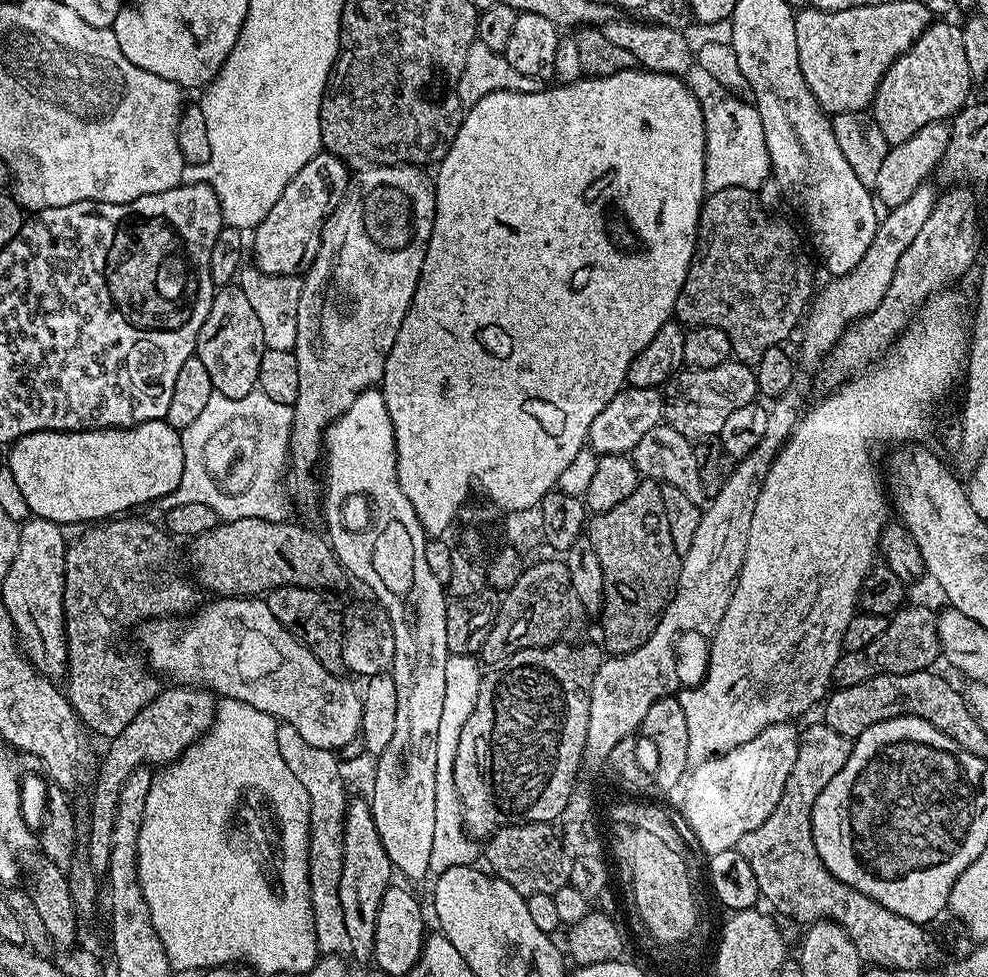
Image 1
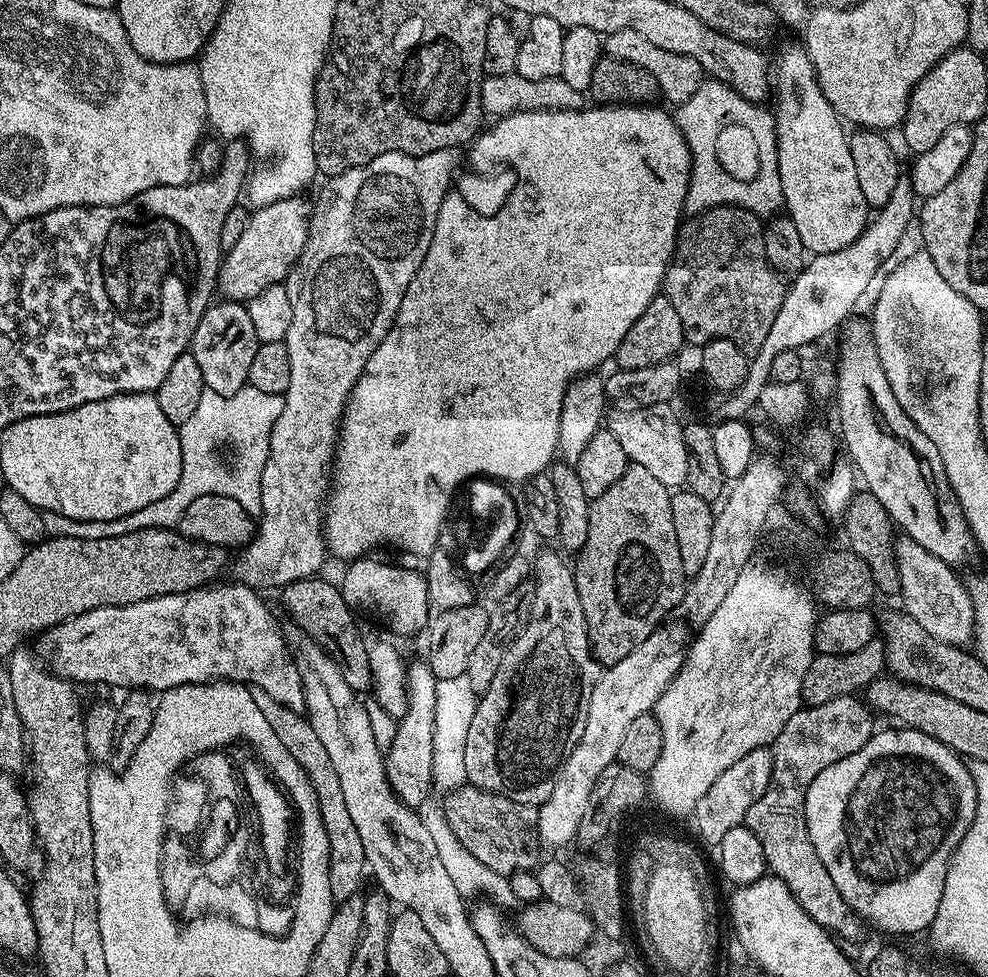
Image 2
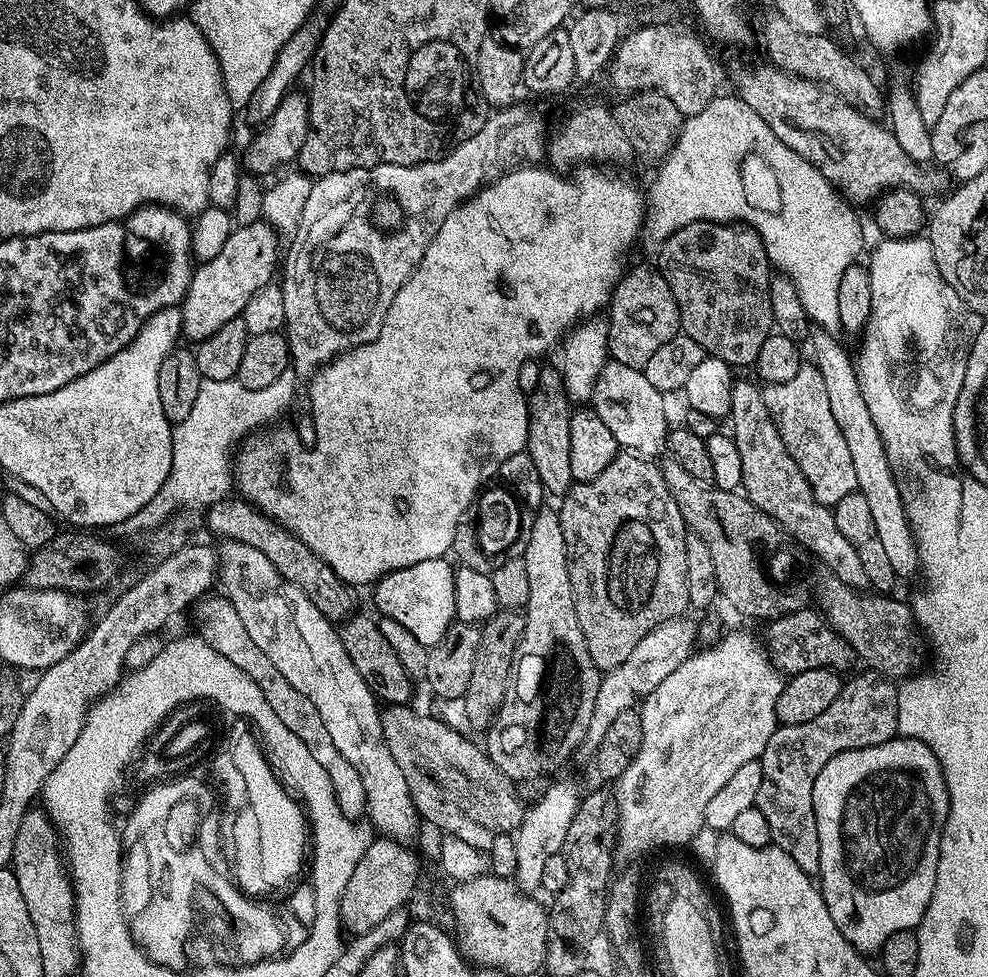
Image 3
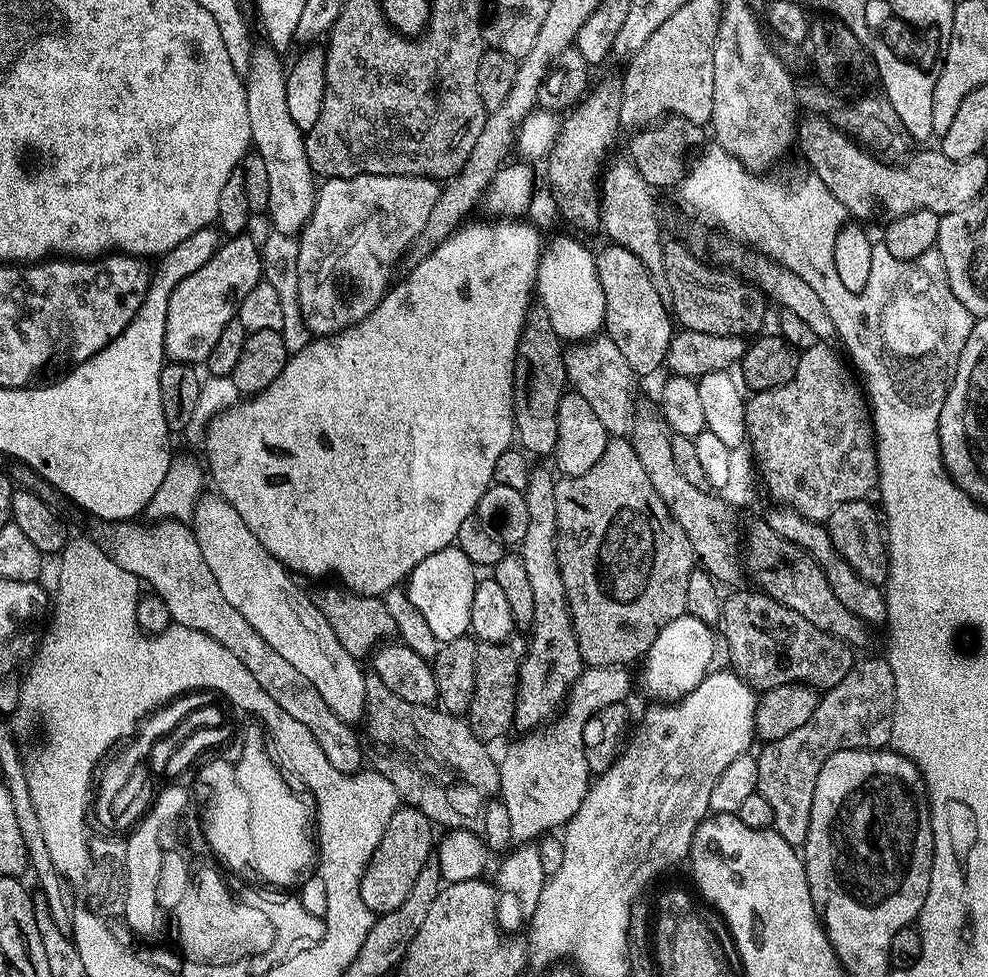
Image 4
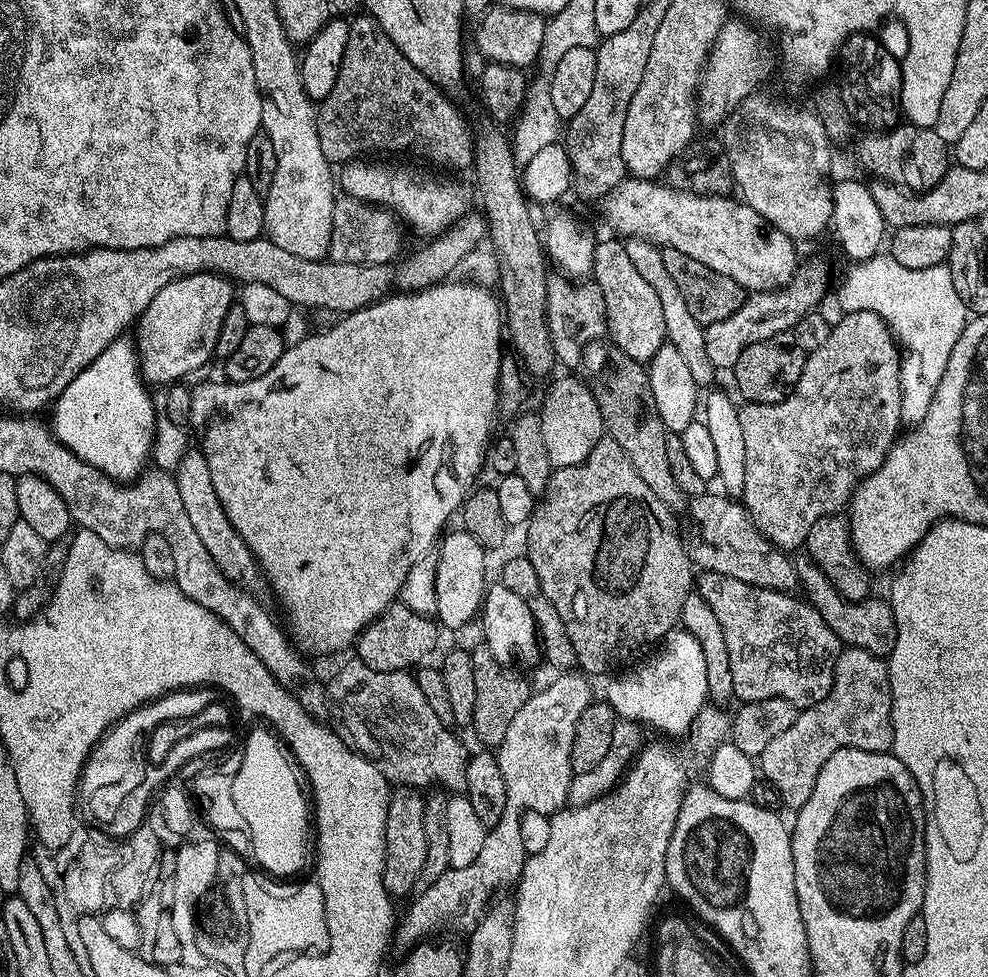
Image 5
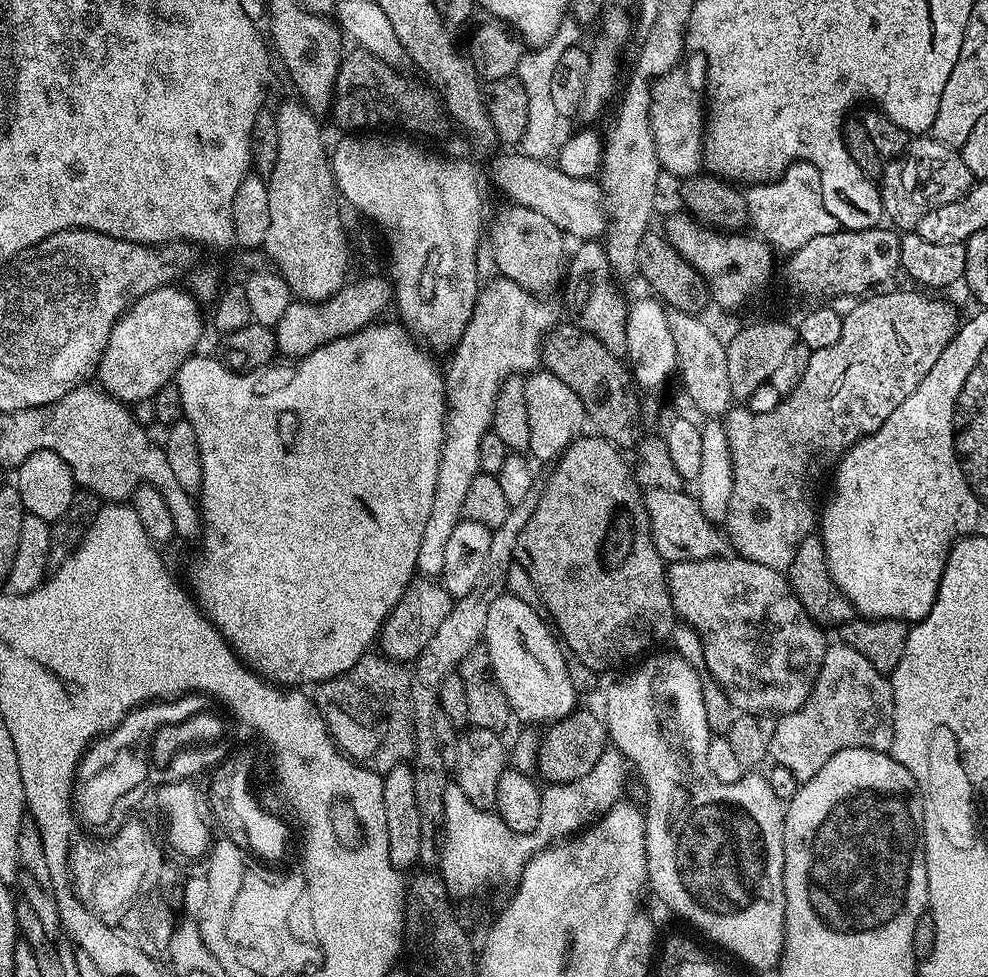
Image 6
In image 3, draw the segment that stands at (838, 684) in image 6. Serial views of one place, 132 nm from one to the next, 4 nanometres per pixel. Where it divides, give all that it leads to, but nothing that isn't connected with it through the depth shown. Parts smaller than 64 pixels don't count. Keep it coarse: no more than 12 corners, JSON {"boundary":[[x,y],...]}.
{"boundary":[[871,670],[818,718],[777,727],[755,807],[772,844],[820,871],[814,782],[897,735],[897,685]]}

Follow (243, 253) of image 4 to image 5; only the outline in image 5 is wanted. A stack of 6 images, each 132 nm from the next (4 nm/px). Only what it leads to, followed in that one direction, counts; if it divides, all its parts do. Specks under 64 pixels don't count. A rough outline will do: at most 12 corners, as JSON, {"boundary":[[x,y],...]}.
{"boundary":[[233,281],[162,286],[134,328],[139,375],[167,386],[213,359]]}

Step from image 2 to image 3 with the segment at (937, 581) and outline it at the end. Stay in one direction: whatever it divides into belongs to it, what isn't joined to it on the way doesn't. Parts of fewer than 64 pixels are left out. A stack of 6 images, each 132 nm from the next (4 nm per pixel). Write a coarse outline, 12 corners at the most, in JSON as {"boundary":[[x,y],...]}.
{"boundary":[[813,331],[816,369],[897,577],[920,555],[853,361]]}

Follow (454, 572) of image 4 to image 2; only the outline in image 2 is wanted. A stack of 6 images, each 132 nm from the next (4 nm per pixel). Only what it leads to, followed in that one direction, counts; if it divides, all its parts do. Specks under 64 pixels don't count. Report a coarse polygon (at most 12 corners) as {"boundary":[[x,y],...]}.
{"boundary":[[353,560],[338,587],[400,636],[423,633],[428,586],[412,568]]}

